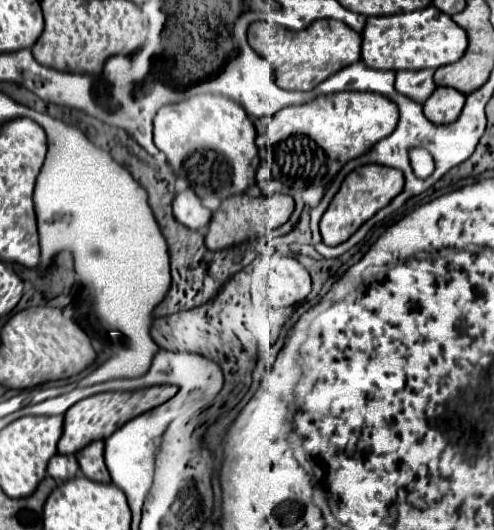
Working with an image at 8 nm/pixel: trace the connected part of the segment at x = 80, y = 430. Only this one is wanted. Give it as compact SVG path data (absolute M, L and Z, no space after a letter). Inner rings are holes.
M157 385L157 387L139 389L133 393L129 393L129 391L127 393L101 393L101 395L93 395L89 399L79 401L77 405L73 405L73 409L69 409L69 413L65 413L65 435L59 441L59 453L61 455L73 455L93 441L111 437L121 425L143 415L145 411L151 411L151 409L163 405L177 391L179 389L173 385Z

